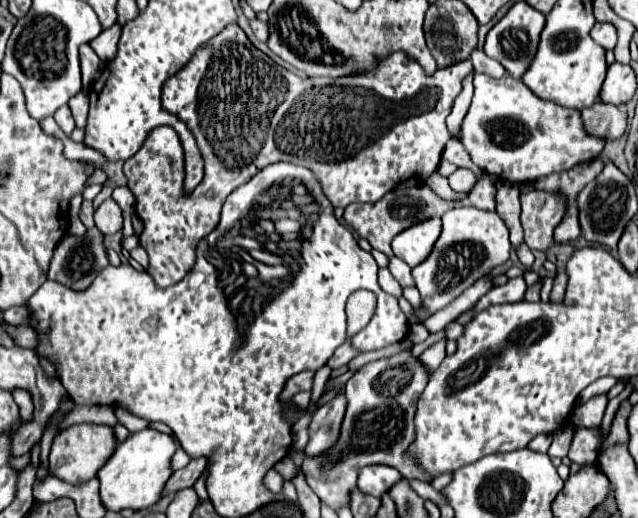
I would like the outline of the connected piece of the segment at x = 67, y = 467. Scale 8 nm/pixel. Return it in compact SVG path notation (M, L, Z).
M75 424L55 434L51 452L49 452L49 474L69 482L69 484L85 484L95 478L99 466L107 462L109 454L115 450L117 442L113 438L113 428L97 426L97 424Z

